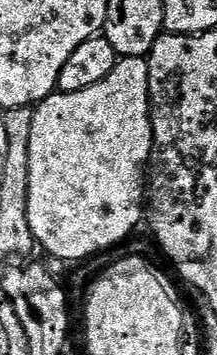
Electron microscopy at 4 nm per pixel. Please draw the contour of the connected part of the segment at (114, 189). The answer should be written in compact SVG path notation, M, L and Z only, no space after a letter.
M121 58L111 76L99 80L99 84L83 88L83 92L54 92L51 97L37 103L31 124L31 192L27 200L27 216L31 220L31 232L36 245L65 262L77 262L80 258L89 258L100 250L109 250L112 246L119 245L140 222L142 225L147 210L147 167L152 156L153 119L149 108L149 64L145 58Z

